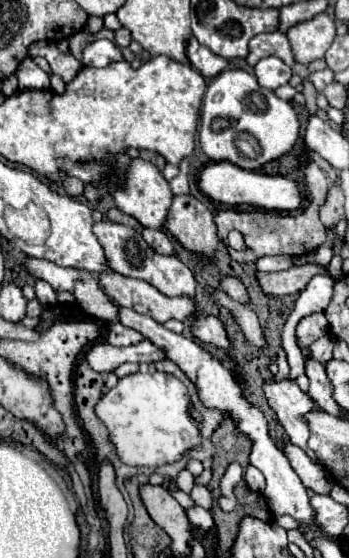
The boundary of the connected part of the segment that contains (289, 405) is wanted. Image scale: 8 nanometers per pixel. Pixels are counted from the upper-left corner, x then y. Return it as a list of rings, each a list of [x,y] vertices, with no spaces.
[[[285,378],[283,382],[275,382],[275,380],[267,382],[267,384],[263,384],[263,390],[269,400],[269,406],[277,414],[279,424],[287,430],[291,444],[301,446],[309,454],[309,458],[313,458],[313,462],[317,462],[317,466],[327,470],[327,466],[323,462],[319,462],[319,458],[313,454],[313,450],[307,448],[309,426],[305,422],[305,414],[317,410],[317,404],[309,398],[309,394],[301,392],[301,388],[297,386],[295,380],[289,380],[289,378]]]

